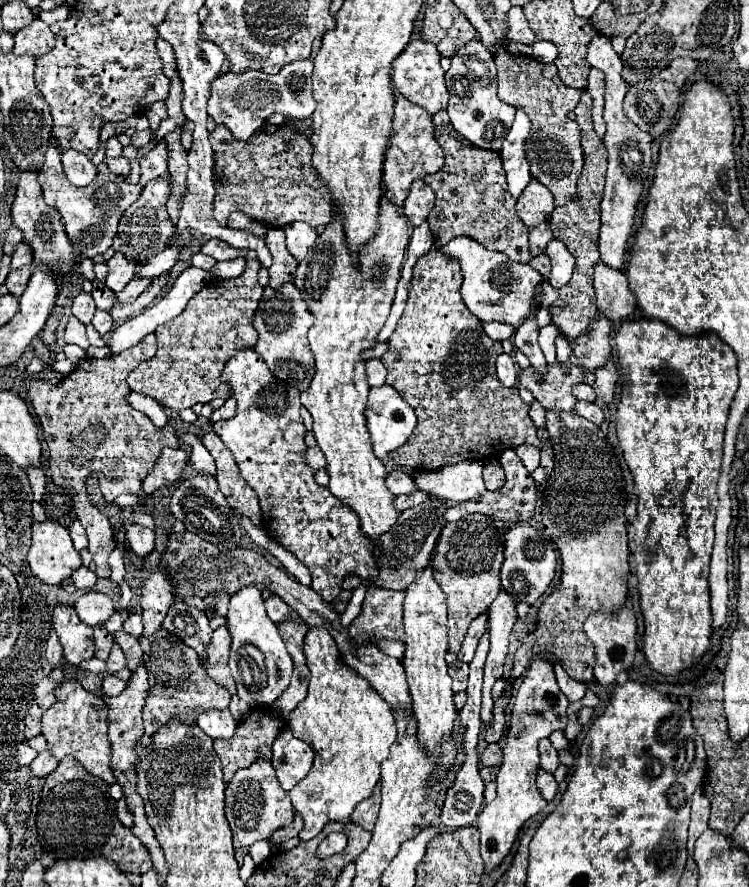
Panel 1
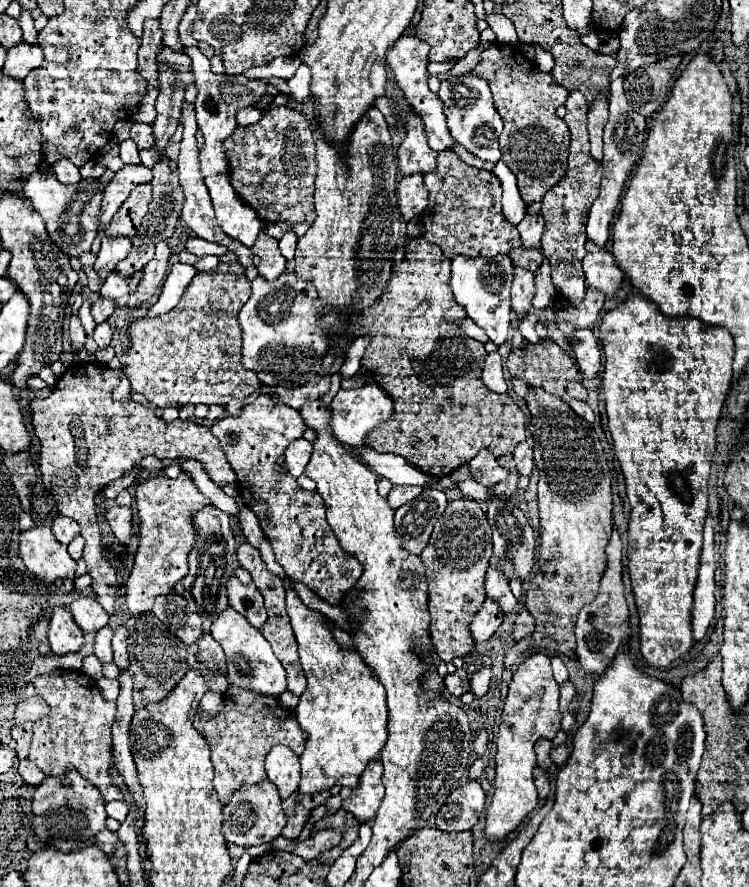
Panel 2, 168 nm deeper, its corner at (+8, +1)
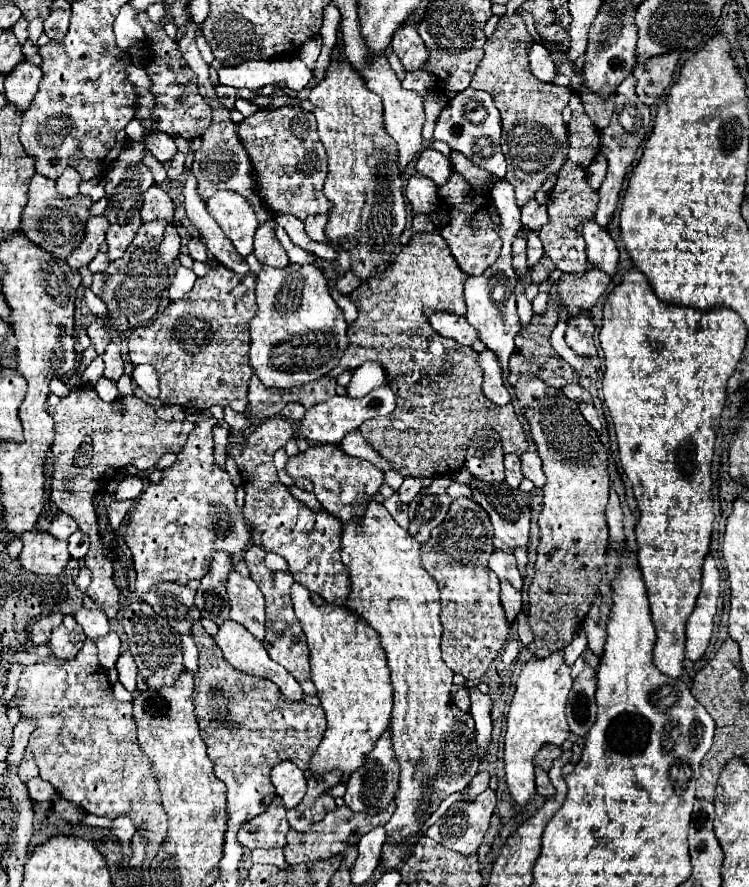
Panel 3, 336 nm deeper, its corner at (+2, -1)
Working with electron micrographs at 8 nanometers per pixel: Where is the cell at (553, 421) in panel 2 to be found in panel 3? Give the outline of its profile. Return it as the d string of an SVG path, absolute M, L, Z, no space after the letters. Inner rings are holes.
M525 372L519 374L513 392L519 412L529 422L531 438L547 476L543 506L537 518L541 532L527 612L533 630L533 642L527 648L533 656L545 658L571 642L573 632L581 628L595 600L597 584L605 576L605 546L609 540L605 522L605 504L609 500L607 452L597 432L581 416L579 406L567 400L561 390Z

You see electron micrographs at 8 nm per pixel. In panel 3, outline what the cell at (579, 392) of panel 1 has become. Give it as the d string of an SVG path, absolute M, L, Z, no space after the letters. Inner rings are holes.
M573 382L573 384L567 384L565 388L563 388L563 394L569 398L569 400L573 400L573 402L591 402L591 394L583 388L583 386L579 386L577 382Z

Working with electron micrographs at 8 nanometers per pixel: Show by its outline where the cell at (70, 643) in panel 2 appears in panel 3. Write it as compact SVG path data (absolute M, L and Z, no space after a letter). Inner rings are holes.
M65 616L61 626L51 632L49 646L51 646L55 658L75 658L79 648L83 646L85 638L87 636L81 632L81 628L75 622L75 618L73 616Z

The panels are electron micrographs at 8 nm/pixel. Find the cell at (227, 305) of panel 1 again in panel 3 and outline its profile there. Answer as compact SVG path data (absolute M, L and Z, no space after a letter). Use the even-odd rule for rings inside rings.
M217 266L209 270L203 278L197 278L193 290L181 298L171 302L163 314L145 328L133 330L129 338L129 358L133 364L151 364L161 382L159 400L163 404L177 404L183 408L211 408L213 404L229 406L235 412L243 412L247 408L247 386L253 376L249 368L249 320L257 312L255 304L255 276L249 274L235 274L225 266Z

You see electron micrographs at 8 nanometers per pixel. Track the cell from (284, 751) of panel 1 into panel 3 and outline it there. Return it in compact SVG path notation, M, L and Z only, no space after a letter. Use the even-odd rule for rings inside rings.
M289 760L279 762L271 770L271 784L275 786L275 794L283 800L285 808L295 808L305 796L307 776L301 768L291 764Z

